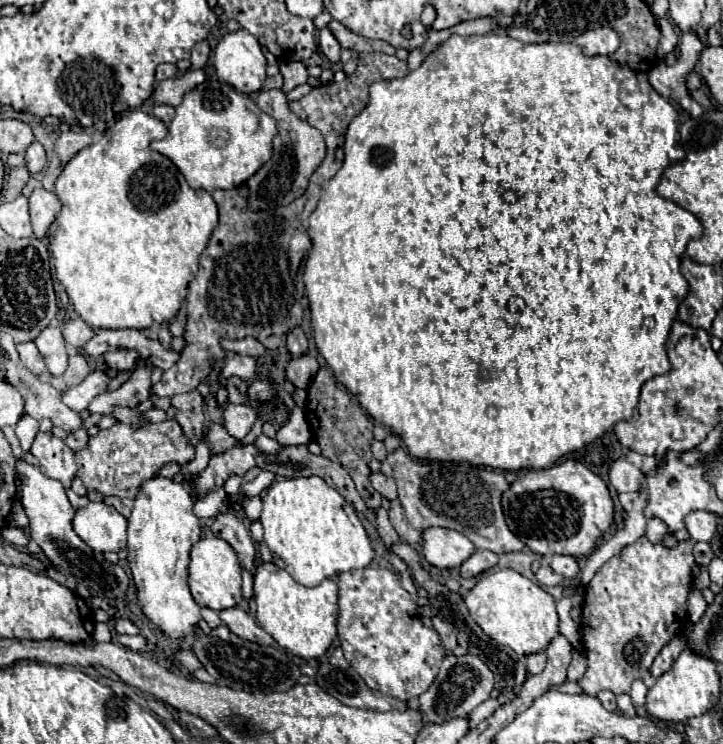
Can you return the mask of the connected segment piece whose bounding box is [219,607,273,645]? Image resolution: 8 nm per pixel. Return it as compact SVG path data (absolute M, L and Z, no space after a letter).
M237 607L223 609L223 611L219 611L219 617L241 639L247 639L247 641L253 641L259 645L273 645L273 637L269 633L265 633L247 611L237 609Z

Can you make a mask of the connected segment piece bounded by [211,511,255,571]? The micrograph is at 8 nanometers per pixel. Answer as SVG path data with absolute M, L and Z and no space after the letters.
M225 511L219 513L211 525L211 531L215 533L215 537L227 541L239 555L239 561L245 569L253 571L253 559L255 559L255 545L251 541L249 529L247 525L233 513L233 511Z

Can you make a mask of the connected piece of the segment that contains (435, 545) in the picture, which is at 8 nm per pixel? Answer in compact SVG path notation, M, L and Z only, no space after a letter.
M443 527L423 531L423 555L437 569L459 569L475 551L475 545L459 531Z

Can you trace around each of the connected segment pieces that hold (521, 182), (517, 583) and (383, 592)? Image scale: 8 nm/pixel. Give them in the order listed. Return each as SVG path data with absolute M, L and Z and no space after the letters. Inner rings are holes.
M495 29L487 35L473 35L473 37L461 37L451 35L445 43L441 43L423 65L411 73L407 73L403 79L389 79L389 81L377 81L371 85L371 101L369 105L351 121L347 135L345 135L345 161L343 167L337 171L335 177L331 177L321 191L321 199L317 209L309 217L309 237L313 241L313 247L309 251L309 257L305 261L303 269L303 283L307 291L307 299L311 305L311 327L313 327L313 339L319 349L319 353L325 357L327 365L333 369L335 379L359 401L359 405L385 427L391 427L393 433L397 433L409 455L425 461L457 461L457 463L471 463L479 467L491 467L501 471L519 471L519 469L545 469L551 467L557 459L561 459L565 453L579 451L583 445L593 443L597 437L601 437L605 431L609 431L619 421L629 421L635 413L635 407L639 403L639 389L645 381L657 375L665 375L671 369L671 363L667 359L665 341L671 329L671 323L677 315L677 307L683 301L683 297L689 291L689 285L685 277L679 271L679 259L687 247L687 243L695 237L703 235L703 227L697 221L697 217L683 207L675 205L669 199L663 199L657 195L655 187L659 183L661 173L667 165L681 161L685 157L685 151L679 143L679 131L677 131L677 111L675 107L663 99L659 93L653 91L647 74L631 71L627 65L619 65L611 61L609 57L595 55L585 57L581 49L575 43L535 43L525 45L517 39L511 39L505 29ZM635 77L639 87L647 93L651 93L651 99L647 105L643 105L639 111L627 109L619 101L619 81ZM519 297L523 305L517 309L511 309L511 299Z
M503 569L497 573L483 575L477 585L465 595L471 617L481 625L481 629L505 647L511 647L517 655L541 653L547 649L553 637L559 635L559 617L555 609L555 599L541 589L537 583L529 581L513 569Z
M365 567L359 571L341 573L337 583L339 583L337 631L339 631L339 641L341 641L341 647L349 665L365 679L365 683L371 689L377 689L389 697L411 701L419 697L421 693L425 693L439 673L441 659L445 657L445 649L435 629L425 627L421 619L417 617L419 615L417 605L413 603L409 593L401 587L399 577L389 569Z

